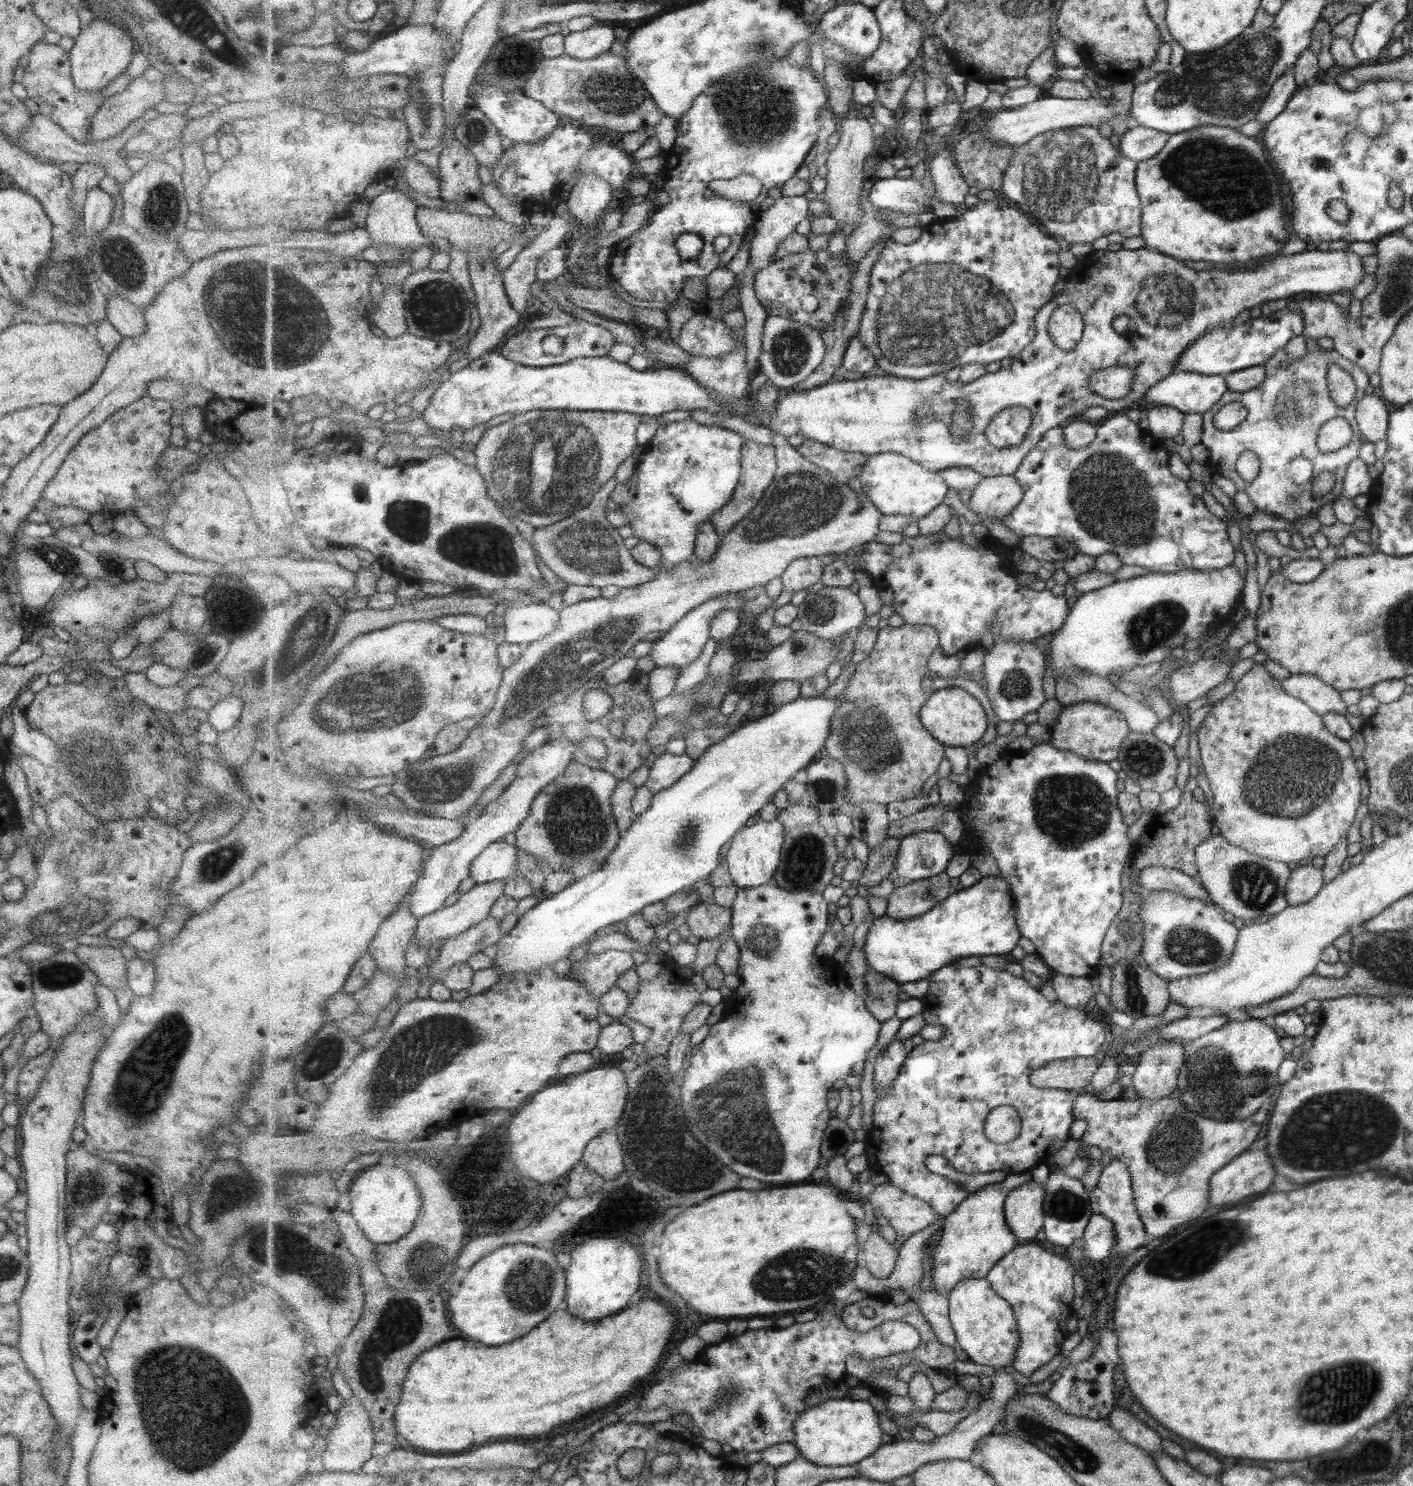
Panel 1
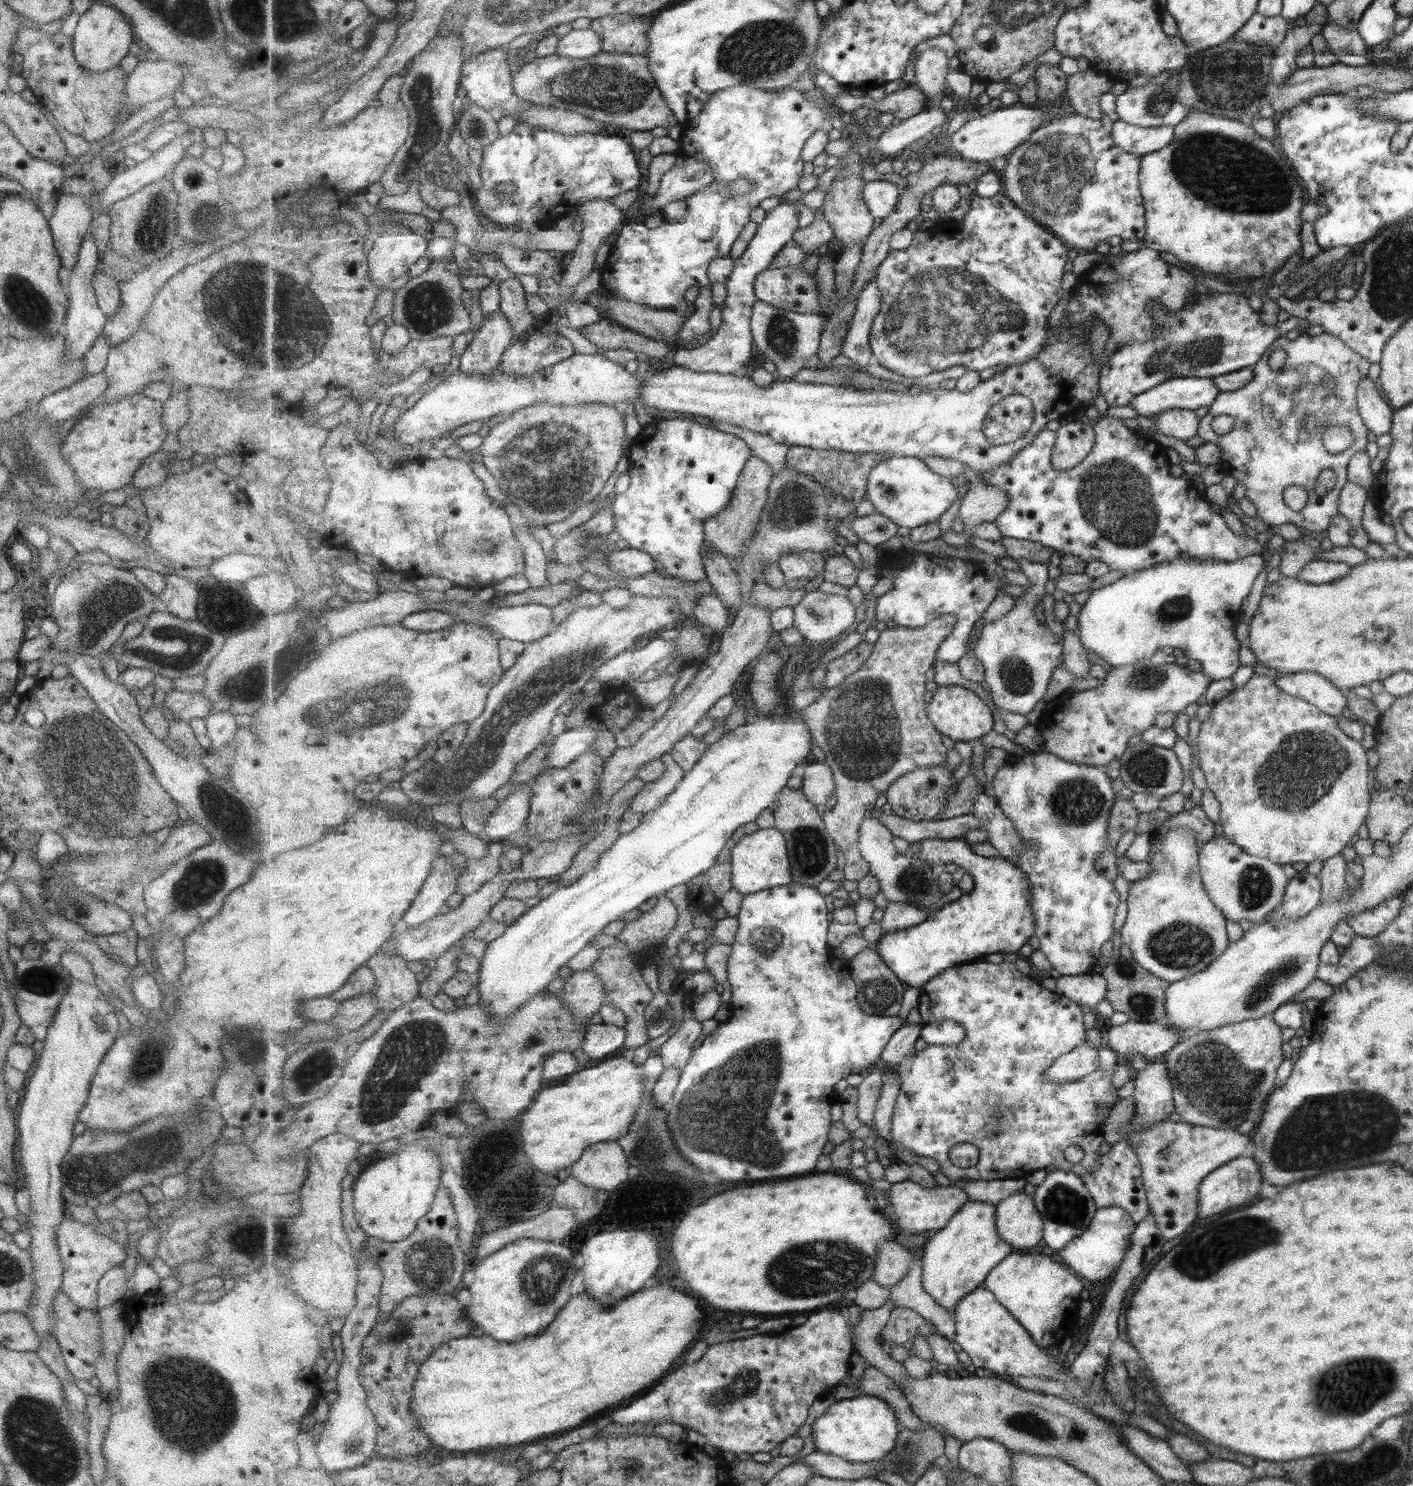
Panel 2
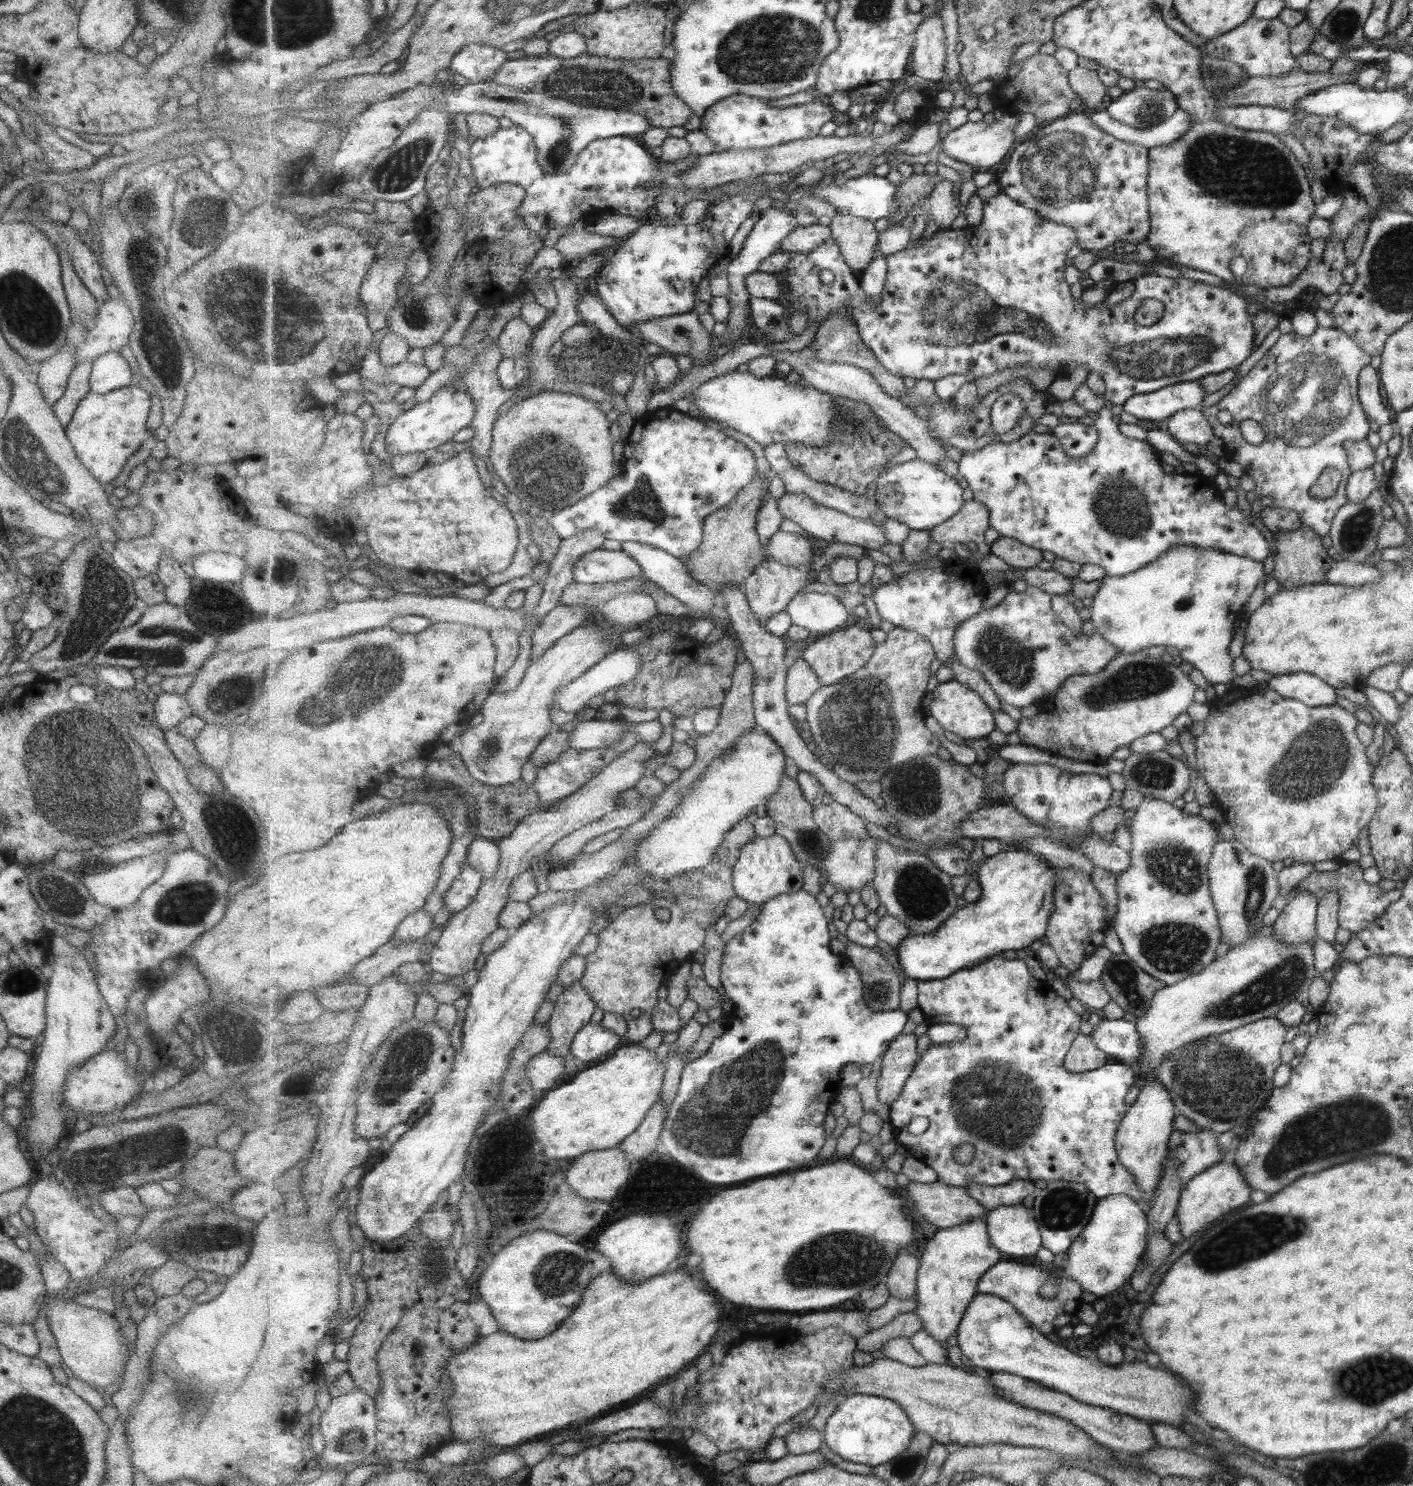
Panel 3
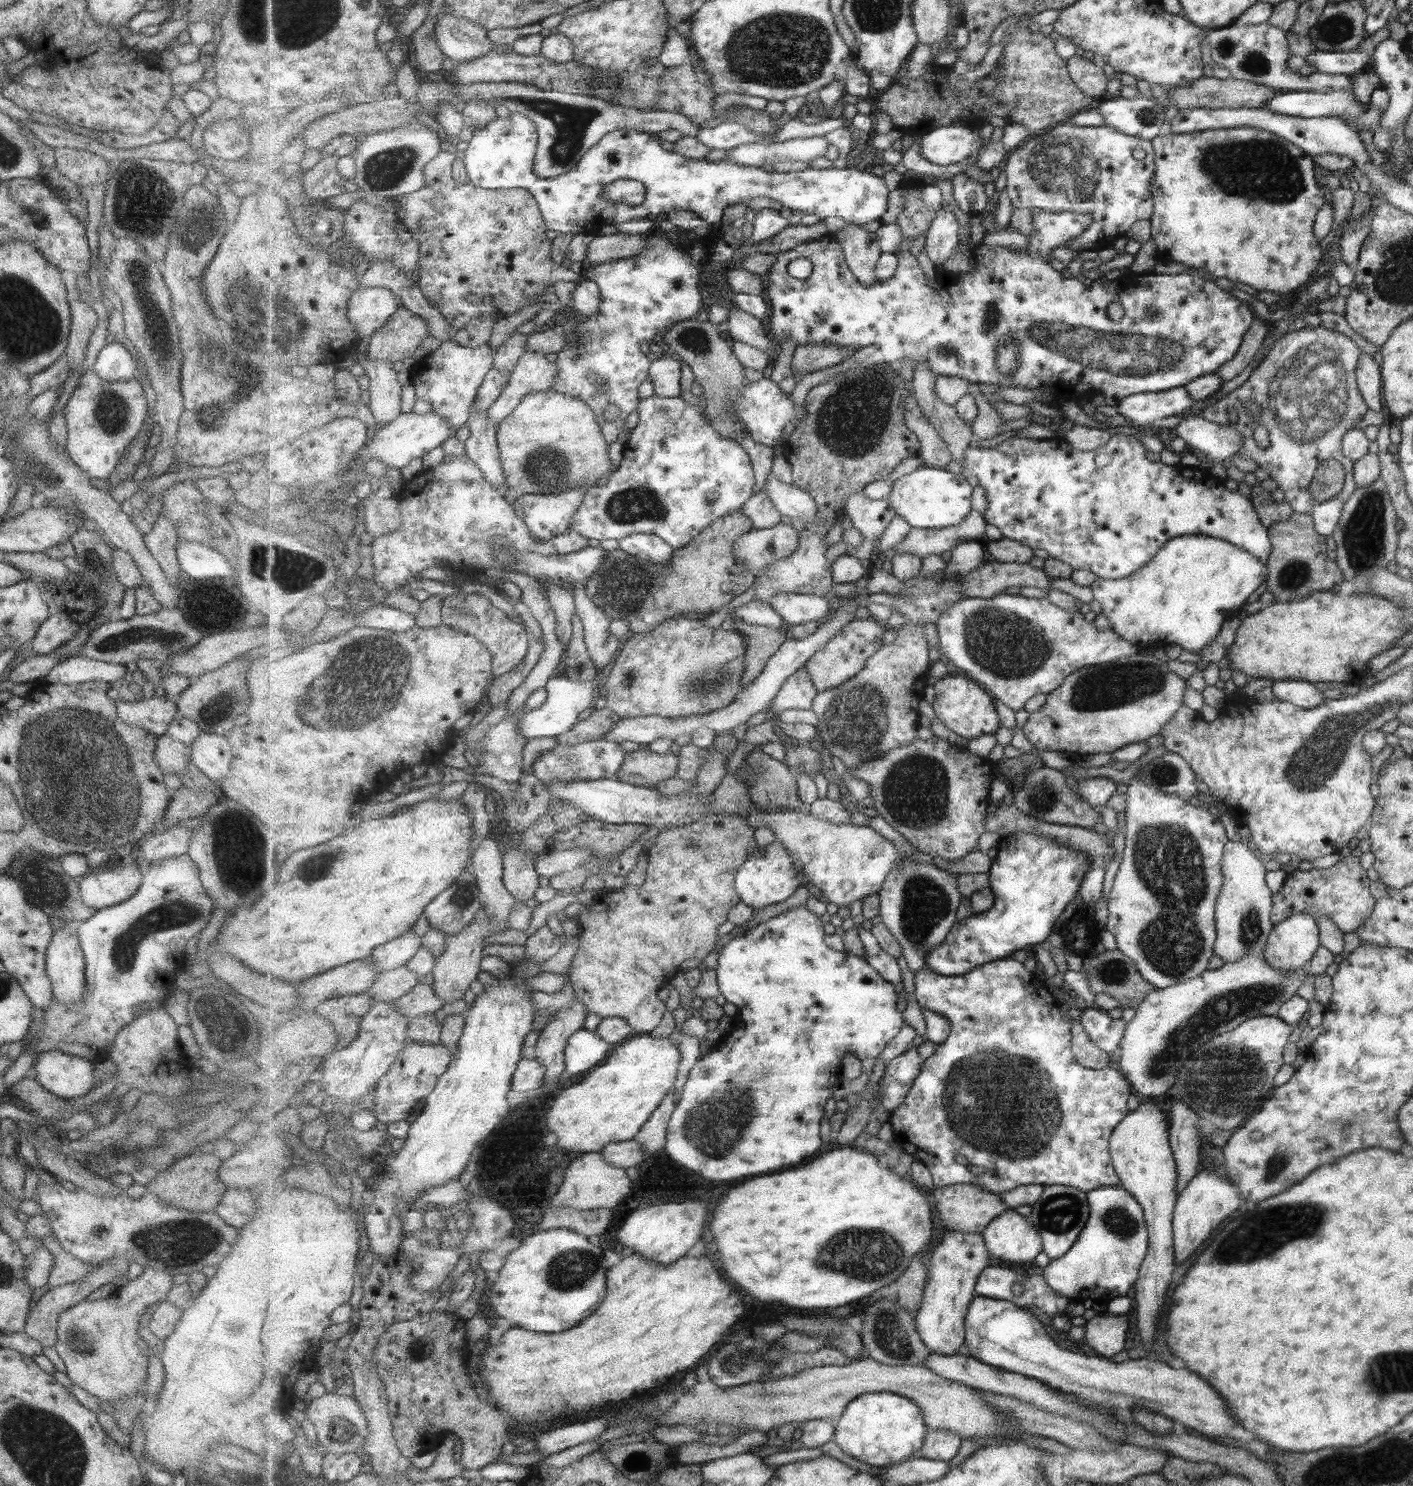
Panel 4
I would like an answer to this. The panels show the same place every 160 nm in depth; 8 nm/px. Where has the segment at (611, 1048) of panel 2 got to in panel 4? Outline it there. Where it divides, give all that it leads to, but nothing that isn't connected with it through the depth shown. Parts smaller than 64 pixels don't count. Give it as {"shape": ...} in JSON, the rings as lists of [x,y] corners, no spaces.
{"shape":[[[581,1029],[571,1036],[567,1050],[566,1070],[570,1076],[579,1076],[583,1072],[589,1072],[591,1068],[599,1066],[615,1046],[603,1041],[597,1032]]]}

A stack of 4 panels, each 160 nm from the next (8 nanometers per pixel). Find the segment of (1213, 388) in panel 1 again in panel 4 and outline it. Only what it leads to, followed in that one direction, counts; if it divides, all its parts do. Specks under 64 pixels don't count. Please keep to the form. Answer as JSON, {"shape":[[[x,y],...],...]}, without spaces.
{"shape":[[[1179,386],[1158,393],[1139,393],[1122,398],[1117,403],[1117,412],[1127,418],[1132,426],[1148,426],[1159,422],[1159,419],[1165,416],[1181,415],[1188,410],[1194,401],[1188,397],[1188,391],[1183,386]]]}

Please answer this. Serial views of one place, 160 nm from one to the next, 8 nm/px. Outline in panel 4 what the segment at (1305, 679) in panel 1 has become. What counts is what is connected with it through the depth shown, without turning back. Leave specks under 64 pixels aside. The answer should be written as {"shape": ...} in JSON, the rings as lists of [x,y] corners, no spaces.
{"shape":[[[1273,681],[1271,692],[1274,698],[1303,710],[1313,708],[1325,699],[1314,684],[1305,681]]]}

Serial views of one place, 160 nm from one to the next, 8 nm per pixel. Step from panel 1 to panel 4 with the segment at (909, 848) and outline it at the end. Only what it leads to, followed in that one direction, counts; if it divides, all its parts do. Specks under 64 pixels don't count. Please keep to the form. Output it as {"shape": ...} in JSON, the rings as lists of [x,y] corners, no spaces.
{"shape":[[[1021,830],[1000,839],[993,859],[989,874],[996,905],[989,912],[973,913],[959,920],[948,940],[931,952],[927,967],[937,974],[961,976],[985,963],[1012,958],[1028,946],[1049,940],[1055,922],[1075,898],[1093,863],[1083,851],[1070,849],[1056,838]]]}

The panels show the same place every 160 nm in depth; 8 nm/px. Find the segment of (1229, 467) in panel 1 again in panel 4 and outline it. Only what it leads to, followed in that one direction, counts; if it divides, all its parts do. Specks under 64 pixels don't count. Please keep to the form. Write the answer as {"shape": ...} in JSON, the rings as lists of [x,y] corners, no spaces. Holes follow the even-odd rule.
{"shape":[[[1320,324],[1318,327],[1305,326],[1296,331],[1287,331],[1273,345],[1261,362],[1250,372],[1248,378],[1238,387],[1227,393],[1221,399],[1207,405],[1201,409],[1200,416],[1205,420],[1220,425],[1233,425],[1243,437],[1242,447],[1238,451],[1239,456],[1249,458],[1257,464],[1258,468],[1269,474],[1278,484],[1278,488],[1283,491],[1283,502],[1287,503],[1293,513],[1308,514],[1313,520],[1313,526],[1316,533],[1323,537],[1332,536],[1338,526],[1340,514],[1344,508],[1345,502],[1355,492],[1357,482],[1354,481],[1352,469],[1352,460],[1348,459],[1343,453],[1341,441],[1349,429],[1353,429],[1353,424],[1359,421],[1367,412],[1368,405],[1362,398],[1360,392],[1355,388],[1355,377],[1353,368],[1356,368],[1355,362],[1360,358],[1359,348],[1349,340],[1345,335],[1327,330]],[[1247,401],[1255,401],[1260,407],[1261,412],[1257,418],[1249,416],[1244,409]],[[1228,410],[1236,414],[1236,422],[1228,422]],[[1256,426],[1262,426],[1268,432],[1270,445],[1267,448],[1261,448],[1252,437],[1253,429]],[[1323,458],[1333,458],[1344,468],[1344,485],[1340,493],[1330,497],[1322,502],[1315,502],[1311,494],[1307,492],[1309,480]]]}

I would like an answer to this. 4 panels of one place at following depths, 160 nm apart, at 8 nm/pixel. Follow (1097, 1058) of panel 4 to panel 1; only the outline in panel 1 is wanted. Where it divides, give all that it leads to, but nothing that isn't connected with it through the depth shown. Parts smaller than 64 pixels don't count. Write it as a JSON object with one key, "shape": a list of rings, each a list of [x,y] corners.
{"shape":[[[1094,1056],[1055,1060],[1032,1074],[1032,1086],[1077,1093],[1090,1083],[1098,1064]]]}

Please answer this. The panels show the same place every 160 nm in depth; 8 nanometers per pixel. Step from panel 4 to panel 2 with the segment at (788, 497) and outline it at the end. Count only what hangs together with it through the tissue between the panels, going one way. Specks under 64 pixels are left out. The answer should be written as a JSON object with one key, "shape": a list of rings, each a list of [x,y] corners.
{"shape":[[[873,512],[855,518],[851,523],[835,521],[828,526],[831,532],[837,531],[844,537],[855,538],[873,547],[882,547],[884,542],[897,536],[899,525],[895,524],[888,516]]]}

